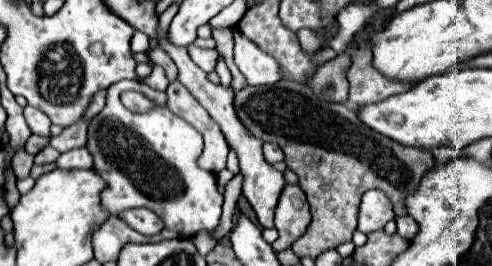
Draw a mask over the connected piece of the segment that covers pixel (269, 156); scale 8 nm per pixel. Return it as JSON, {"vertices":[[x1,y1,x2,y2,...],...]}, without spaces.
{"vertices":[[265,142,265,144,263,144,263,152,265,152,265,160,267,160,269,164,275,164,275,162,281,162,281,160,283,160,283,150,281,150,279,146,275,146,275,144]]}

